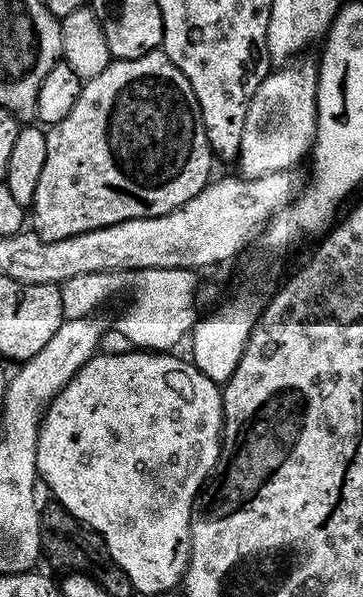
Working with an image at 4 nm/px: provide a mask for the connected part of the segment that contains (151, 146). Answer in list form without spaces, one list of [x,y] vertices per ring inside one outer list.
[[[155,50],[131,60],[111,59],[110,65],[104,70],[100,70],[100,74],[96,74],[96,78],[83,83],[80,98],[76,98],[76,106],[72,106],[68,118],[60,118],[60,122],[49,125],[46,137],[48,138],[48,158],[45,160],[44,170],[40,174],[40,183],[36,185],[36,198],[32,205],[32,230],[41,240],[48,242],[72,238],[76,234],[84,234],[88,230],[100,230],[104,226],[112,226],[136,218],[163,216],[172,210],[182,208],[184,202],[196,198],[196,194],[200,194],[200,190],[204,190],[204,186],[212,179],[212,173],[210,173],[212,153],[208,138],[204,134],[204,122],[200,114],[200,106],[196,102],[196,94],[192,90],[188,78],[184,78],[184,74],[180,74],[180,70],[161,50]]]

